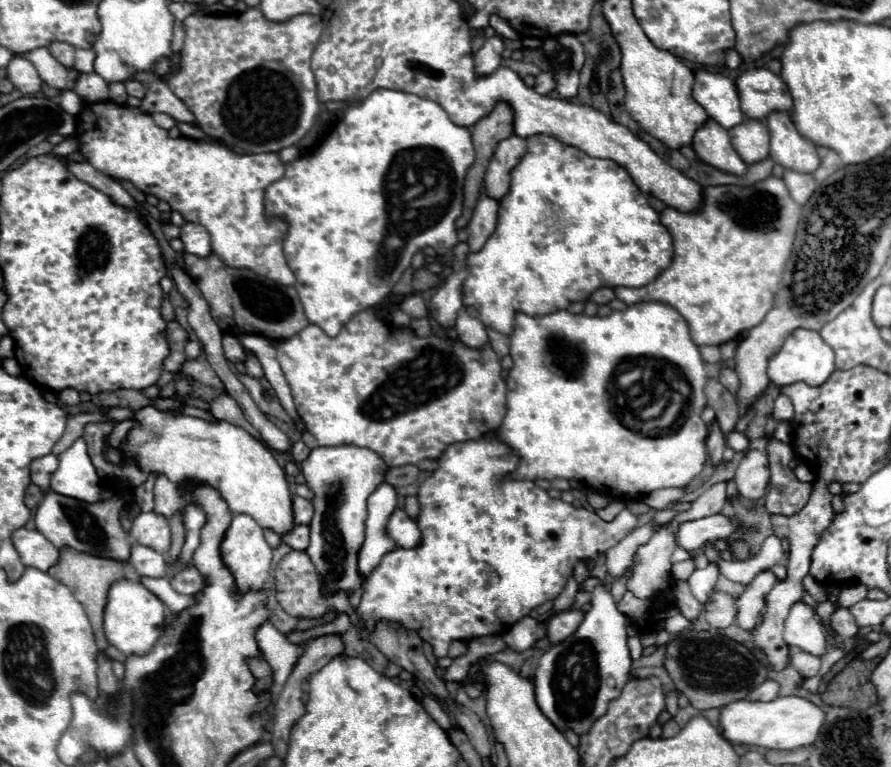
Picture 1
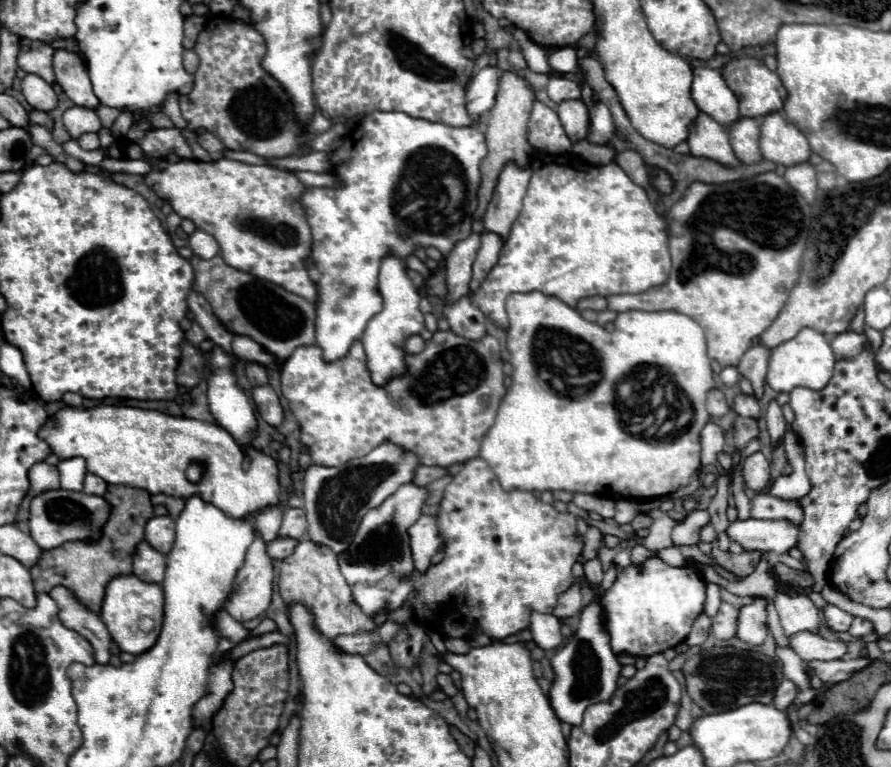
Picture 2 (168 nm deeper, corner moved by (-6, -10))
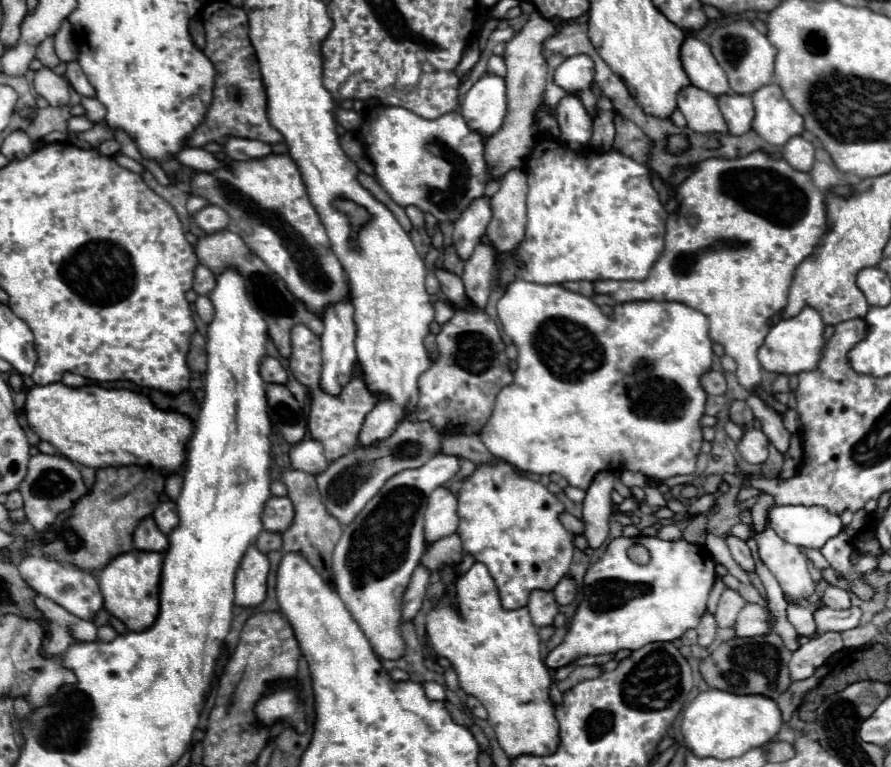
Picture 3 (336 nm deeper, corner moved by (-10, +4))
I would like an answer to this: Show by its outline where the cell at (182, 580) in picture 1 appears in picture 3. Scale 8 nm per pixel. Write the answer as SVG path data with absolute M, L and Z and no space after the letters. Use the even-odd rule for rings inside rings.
M252 544L236 572L234 588L236 588L236 598L234 604L242 608L254 608L262 604L266 596L266 576L270 570L270 562L266 554L258 552L258 548Z

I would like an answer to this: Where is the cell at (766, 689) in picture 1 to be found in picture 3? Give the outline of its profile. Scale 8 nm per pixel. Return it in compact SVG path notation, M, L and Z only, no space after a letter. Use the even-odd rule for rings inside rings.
M826 632L818 638L812 638L808 644L800 646L790 660L790 676L792 680L804 680L814 674L818 666L822 666L832 654L840 652L842 646L842 636L840 632Z

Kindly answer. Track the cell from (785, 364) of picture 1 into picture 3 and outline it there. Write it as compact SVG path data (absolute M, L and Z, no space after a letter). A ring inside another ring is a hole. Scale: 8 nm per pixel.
M806 306L798 316L780 320L770 328L764 344L758 350L758 360L762 368L768 372L798 374L798 372L814 370L818 360L822 358L822 352L824 352L824 322L814 308Z

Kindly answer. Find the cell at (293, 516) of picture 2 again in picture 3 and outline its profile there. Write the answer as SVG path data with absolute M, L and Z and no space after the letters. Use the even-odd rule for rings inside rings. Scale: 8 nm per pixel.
M272 496L266 504L264 504L264 512L262 512L262 526L268 532L284 532L294 520L294 508L292 502L288 498L276 498Z

